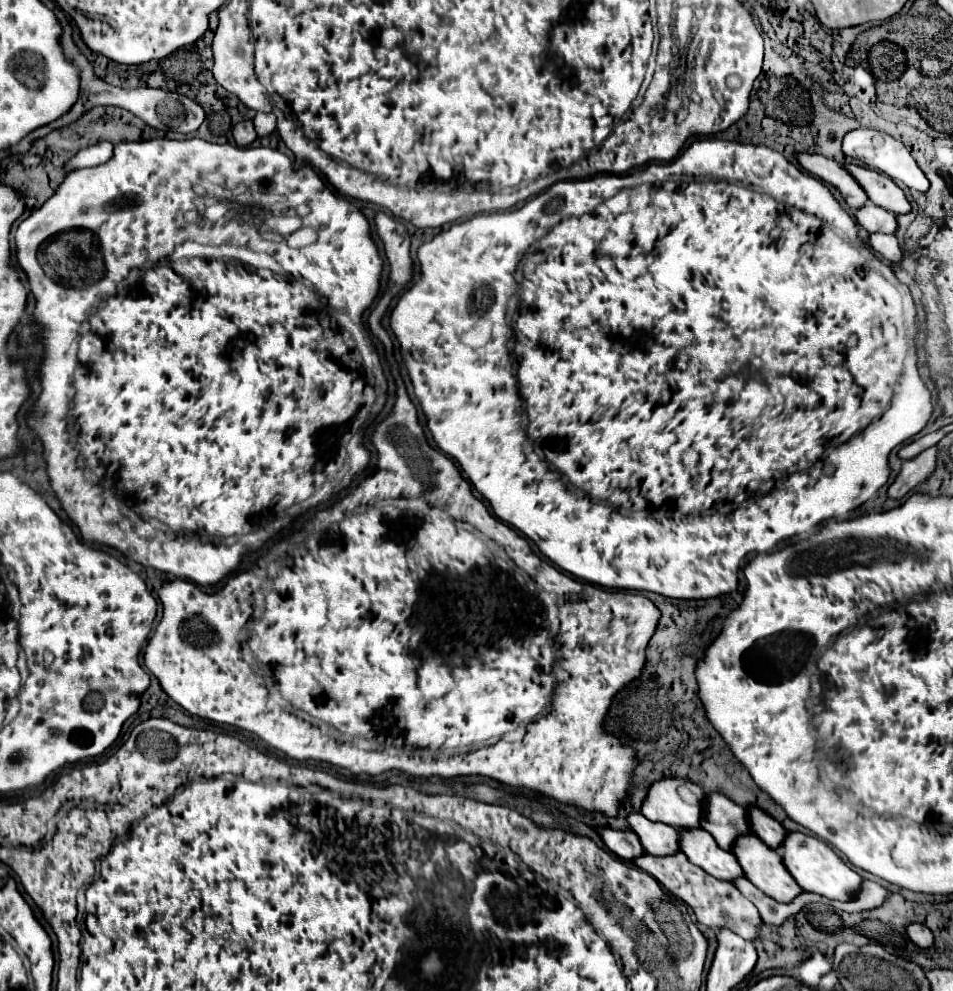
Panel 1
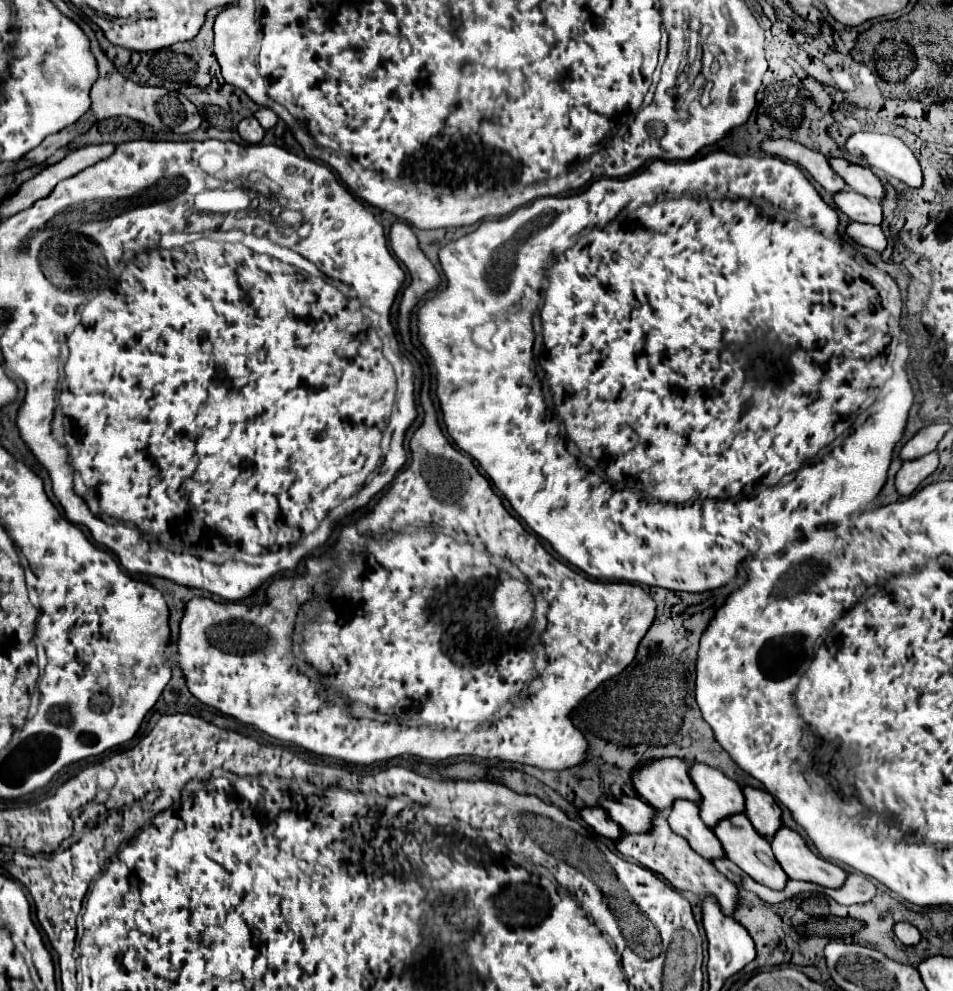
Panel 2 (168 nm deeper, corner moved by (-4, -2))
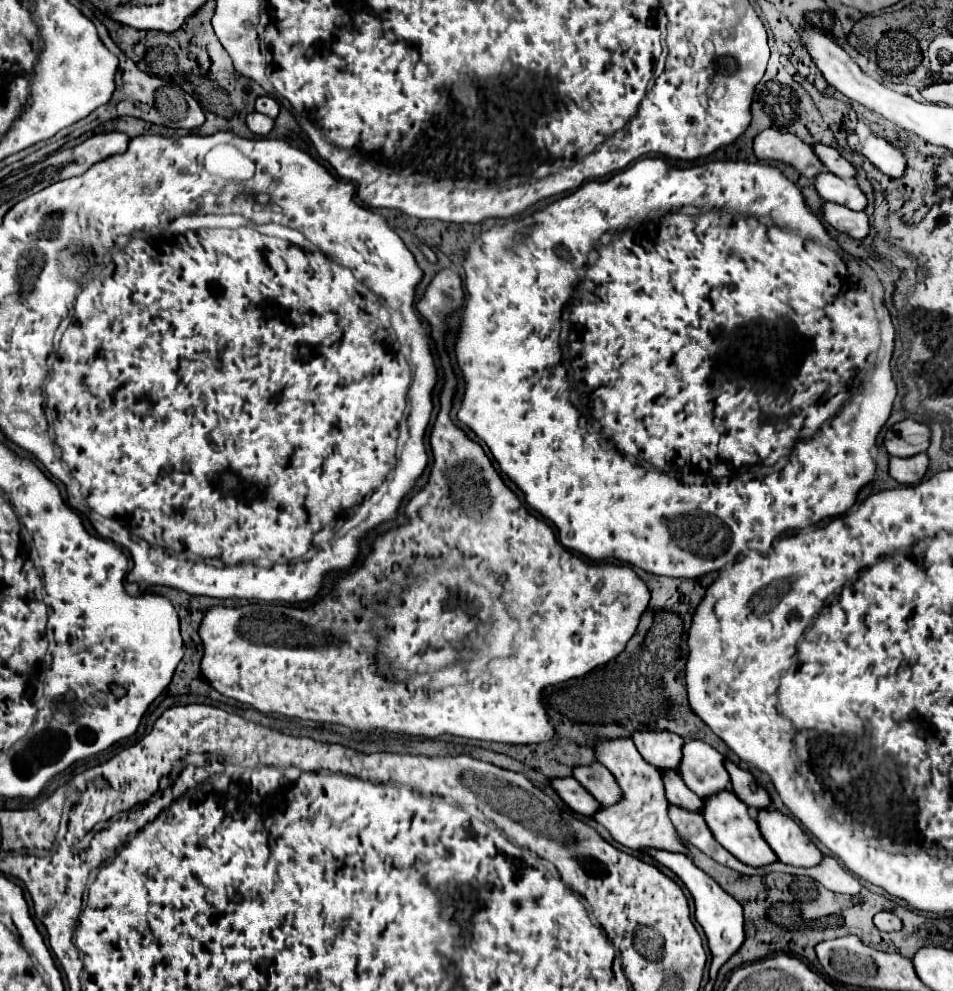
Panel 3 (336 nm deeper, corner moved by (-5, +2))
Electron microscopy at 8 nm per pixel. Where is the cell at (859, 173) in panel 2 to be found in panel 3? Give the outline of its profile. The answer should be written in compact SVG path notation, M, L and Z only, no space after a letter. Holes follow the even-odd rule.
M812 145L812 151L816 151L816 155L818 155L818 159L822 161L822 165L830 171L830 173L834 173L834 175L838 175L838 177L842 177L842 179L852 179L854 177L854 167L834 149L834 147L826 147L826 145Z

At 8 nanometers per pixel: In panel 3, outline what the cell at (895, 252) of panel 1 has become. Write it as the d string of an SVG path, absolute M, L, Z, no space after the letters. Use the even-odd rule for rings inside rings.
M832 201L822 203L824 219L838 231L854 237L864 239L868 235L868 217L864 211L852 211L844 205L836 205Z

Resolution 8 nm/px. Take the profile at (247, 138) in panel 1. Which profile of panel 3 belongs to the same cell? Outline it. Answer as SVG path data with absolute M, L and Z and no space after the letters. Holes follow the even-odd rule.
M254 111L254 113L250 113L246 117L246 125L256 135L268 135L270 129L272 129L272 125L274 125L274 119L270 119L268 115L262 115L262 113Z

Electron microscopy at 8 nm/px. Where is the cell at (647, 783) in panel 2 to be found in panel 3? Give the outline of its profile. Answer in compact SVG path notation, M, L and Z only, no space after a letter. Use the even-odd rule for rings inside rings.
M636 731L636 735L632 735L632 741L636 743L636 749L642 753L642 757L658 771L678 771L684 745L684 739L680 739L680 735L670 731Z

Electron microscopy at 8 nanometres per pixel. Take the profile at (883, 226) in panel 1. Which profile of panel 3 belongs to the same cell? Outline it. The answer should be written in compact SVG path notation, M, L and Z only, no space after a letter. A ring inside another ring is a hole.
M820 171L814 179L814 187L822 199L840 203L852 211L864 211L866 207L866 195L852 179L840 179L828 171Z

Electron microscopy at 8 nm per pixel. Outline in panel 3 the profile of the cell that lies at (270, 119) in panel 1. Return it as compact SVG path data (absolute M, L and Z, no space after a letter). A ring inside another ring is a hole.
M270 95L258 97L258 99L256 99L256 111L258 111L258 113L264 113L264 115L268 115L268 117L272 117L272 119L276 119L276 115L278 115L278 103L276 103L276 99L270 97Z

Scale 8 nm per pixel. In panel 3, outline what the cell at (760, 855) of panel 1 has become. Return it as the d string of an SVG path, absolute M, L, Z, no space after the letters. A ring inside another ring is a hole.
M720 791L720 795L712 795L712 799L704 799L704 811L700 811L700 815L708 823L716 841L724 849L728 849L736 859L740 859L742 863L760 867L760 865L768 865L768 863L776 861L776 855L770 851L768 843L760 835L758 823L752 817L750 809L732 791Z

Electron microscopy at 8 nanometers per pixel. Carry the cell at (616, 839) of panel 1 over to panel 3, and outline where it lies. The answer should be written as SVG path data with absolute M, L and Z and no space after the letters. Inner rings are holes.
M560 777L550 779L550 787L560 795L560 799L576 813L594 815L600 809L600 803L592 799L592 795L574 779L574 777Z

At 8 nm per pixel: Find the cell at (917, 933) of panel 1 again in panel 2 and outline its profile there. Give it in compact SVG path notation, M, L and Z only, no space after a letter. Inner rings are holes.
M897 923L895 925L895 935L905 945L917 945L921 941L921 931L917 927L909 925L909 923Z

